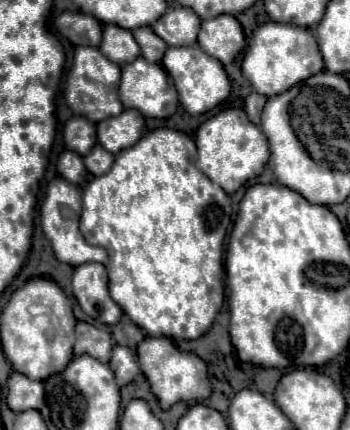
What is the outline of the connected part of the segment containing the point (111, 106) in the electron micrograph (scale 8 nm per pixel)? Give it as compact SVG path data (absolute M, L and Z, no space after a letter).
M77 46L73 68L65 82L65 100L75 115L99 122L123 112L121 100L117 98L117 82L121 80L121 66L109 62L99 48L93 46Z

